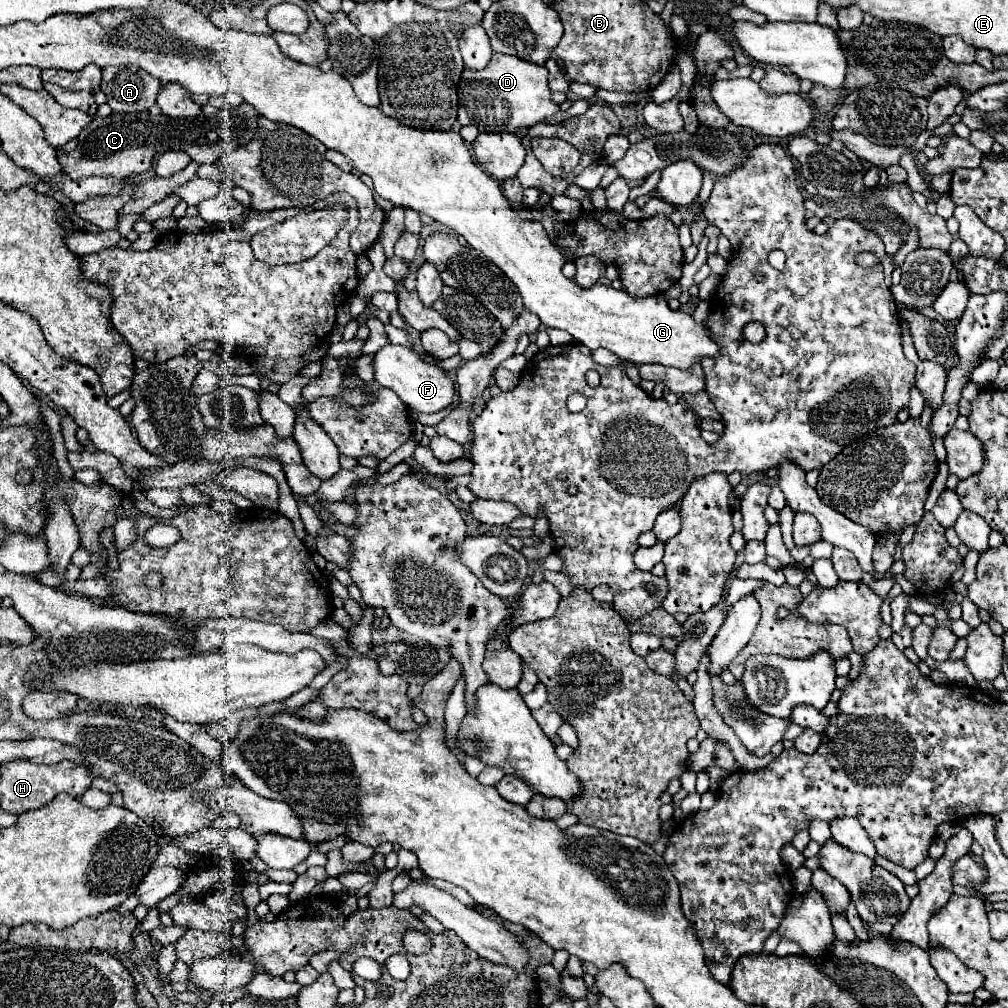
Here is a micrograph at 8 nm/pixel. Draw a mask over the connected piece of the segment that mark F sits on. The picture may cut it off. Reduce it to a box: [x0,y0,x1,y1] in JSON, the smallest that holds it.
[372,343,456,413]

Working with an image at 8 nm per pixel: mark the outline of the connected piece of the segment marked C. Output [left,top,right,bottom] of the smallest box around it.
[60,103,258,179]

